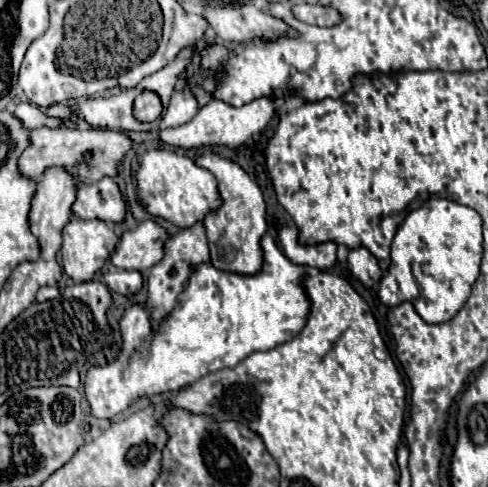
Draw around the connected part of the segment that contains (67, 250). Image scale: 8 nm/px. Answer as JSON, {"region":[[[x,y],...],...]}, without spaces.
{"region":[[[73,217],[65,229],[63,229],[63,247],[61,247],[61,255],[63,255],[63,271],[75,281],[75,283],[83,283],[83,281],[91,281],[95,277],[97,271],[103,269],[105,261],[109,259],[109,255],[113,253],[115,245],[117,245],[117,235],[113,233],[113,229],[99,219],[93,221],[83,221]]]}

